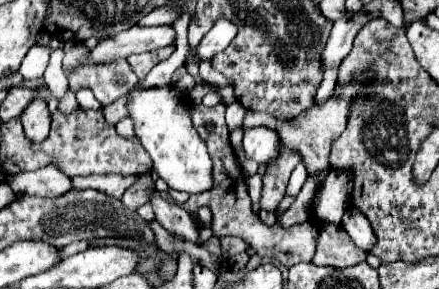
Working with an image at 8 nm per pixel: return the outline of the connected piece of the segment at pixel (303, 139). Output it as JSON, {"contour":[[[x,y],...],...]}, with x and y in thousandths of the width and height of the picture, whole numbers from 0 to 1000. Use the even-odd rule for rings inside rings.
{"contour":[[[784,308],[779,322],[761,322],[733,370],[711,370],[706,384],[688,391],[688,405],[679,405],[679,419],[624,419],[624,405],[606,405],[601,391],[579,391],[579,384],[560,384],[556,405],[556,446],[569,439],[588,439],[588,433],[606,433],[615,446],[629,446],[642,474],[642,488],[651,488],[651,502],[661,502],[661,516],[679,522],[688,536],[688,557],[702,578],[702,599],[720,599],[729,585],[747,585],[747,529],[752,529],[752,502],[761,488],[761,474],[770,474],[779,460],[779,446],[788,439],[788,405],[793,405],[793,377],[797,377],[797,349],[815,329],[815,308]]]}

